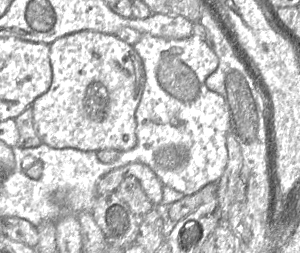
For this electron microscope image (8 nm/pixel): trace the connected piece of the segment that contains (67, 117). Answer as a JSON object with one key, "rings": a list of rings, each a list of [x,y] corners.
{"rings":[[[83,30],[56,39],[50,45],[52,82],[44,94],[31,104],[33,125],[42,143],[55,148],[82,151],[114,149],[119,152],[135,147],[135,112],[144,89],[146,76],[142,60],[132,45],[115,34]]]}

